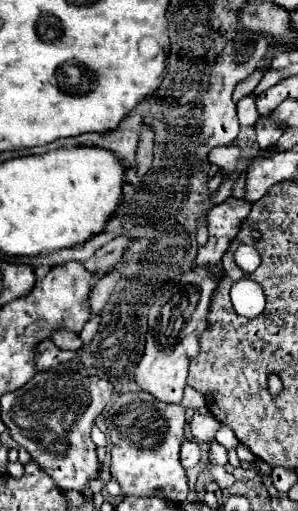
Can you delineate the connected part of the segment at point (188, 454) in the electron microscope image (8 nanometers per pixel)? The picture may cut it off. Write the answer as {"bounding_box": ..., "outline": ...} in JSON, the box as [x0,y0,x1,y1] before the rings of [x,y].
{"bounding_box":[181,440,203,468],"outline":[[[185,440],[183,442],[183,448],[181,448],[181,464],[185,468],[193,468],[195,464],[199,464],[201,462],[201,456],[203,456],[203,452],[201,452],[201,448],[199,448],[199,444],[195,440]]]}

